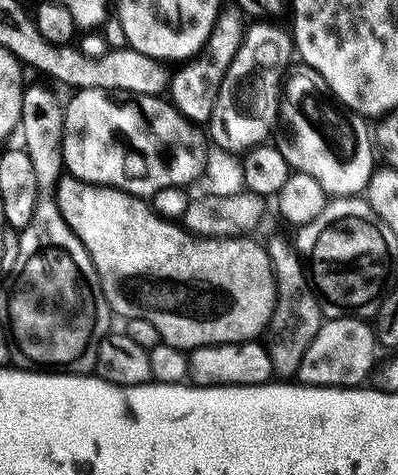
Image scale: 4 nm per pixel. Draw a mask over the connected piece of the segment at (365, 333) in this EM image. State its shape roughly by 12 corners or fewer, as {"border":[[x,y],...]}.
{"border":[[357,316],[323,322],[297,379],[365,385],[380,353]]}

